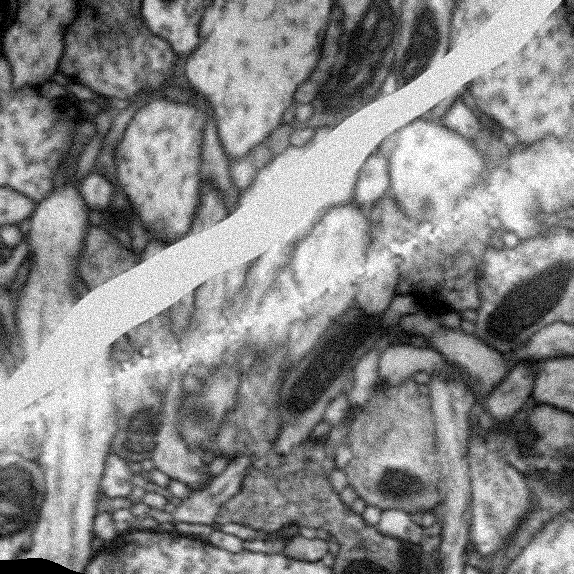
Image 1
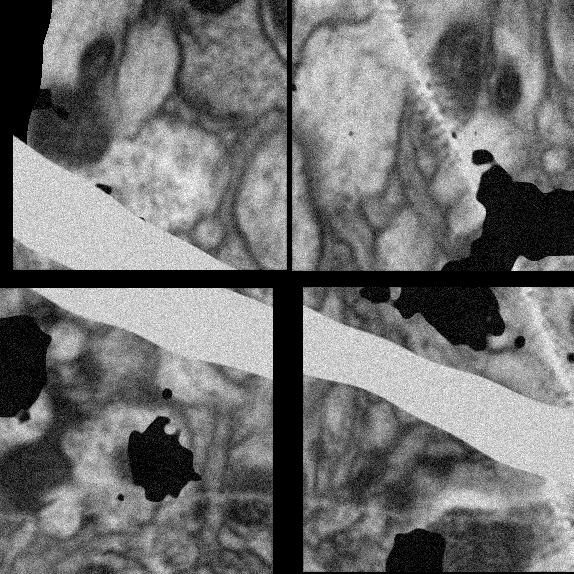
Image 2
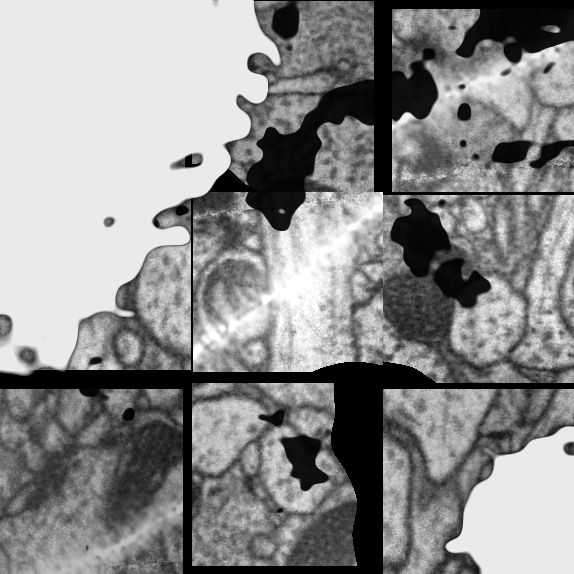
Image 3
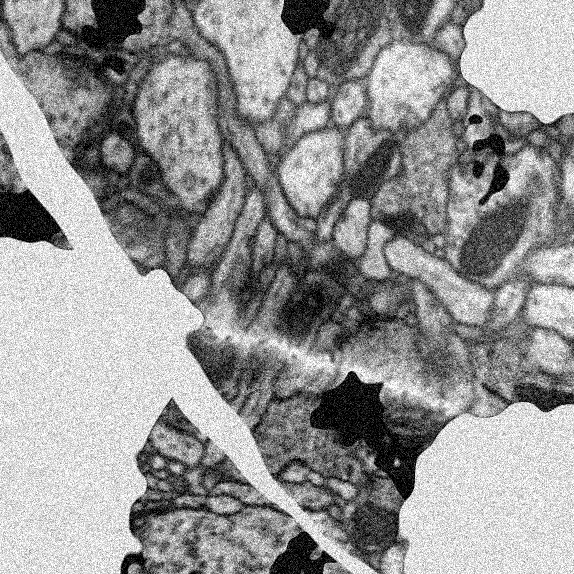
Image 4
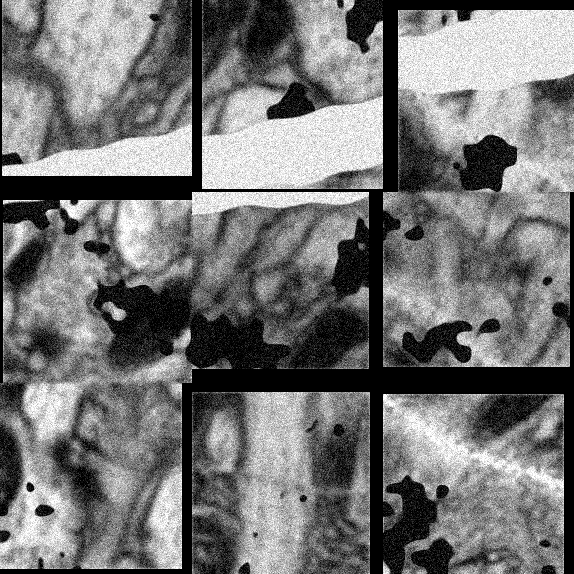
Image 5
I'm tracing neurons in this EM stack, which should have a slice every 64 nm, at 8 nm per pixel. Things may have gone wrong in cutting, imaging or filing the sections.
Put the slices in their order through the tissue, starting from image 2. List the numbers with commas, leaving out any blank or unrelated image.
2, 4, 1, 5, 3

